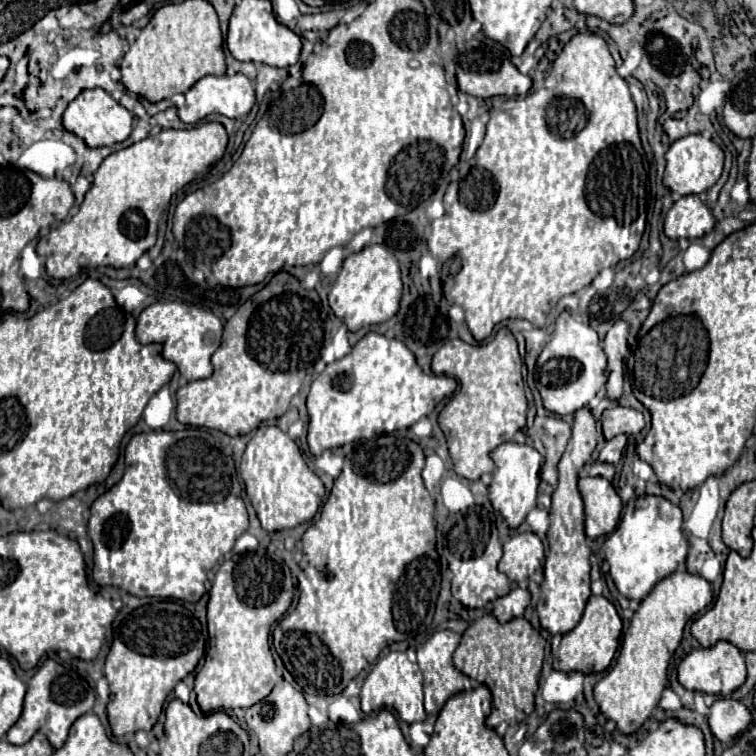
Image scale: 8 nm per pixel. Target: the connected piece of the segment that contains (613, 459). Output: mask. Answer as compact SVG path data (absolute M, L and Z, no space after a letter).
M617 435L615 439L607 441L605 447L601 449L599 453L599 461L605 461L605 463L613 463L617 465L621 461L621 455L623 455L623 449L627 445L627 437L625 435Z

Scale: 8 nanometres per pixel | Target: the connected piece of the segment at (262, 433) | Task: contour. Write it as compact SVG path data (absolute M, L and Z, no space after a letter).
M261 425L247 443L241 459L241 477L261 527L269 533L311 521L325 495L323 481L307 467L295 441L275 425Z

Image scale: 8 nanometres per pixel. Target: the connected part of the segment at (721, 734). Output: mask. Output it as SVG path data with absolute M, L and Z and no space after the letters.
M717 699L711 705L709 727L721 743L731 743L739 733L747 731L753 723L751 711L737 699Z

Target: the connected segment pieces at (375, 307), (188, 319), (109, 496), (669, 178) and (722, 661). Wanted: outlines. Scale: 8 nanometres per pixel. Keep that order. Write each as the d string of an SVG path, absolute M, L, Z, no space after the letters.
M369 245L359 253L351 253L343 261L343 269L329 291L329 305L349 331L359 331L361 327L391 319L399 309L401 291L401 271L395 255L383 245Z
M153 303L145 307L137 319L135 335L139 343L163 343L163 357L167 361L173 361L187 381L205 379L211 375L211 355L221 343L221 331L223 323L205 309L199 309L195 305L185 303Z
M209 429L149 431L133 435L125 447L125 473L107 493L91 505L87 525L93 543L93 579L97 585L113 585L137 597L181 599L197 603L205 593L209 569L223 553L231 551L237 537L249 527L241 485L227 447L217 443Z
M687 135L677 139L665 154L666 167L663 183L679 195L699 195L709 191L723 171L723 151L703 135Z
M719 641L713 647L699 647L693 649L677 667L677 677L679 683L689 689L689 691L703 691L703 693L711 693L711 695L731 695L743 681L745 681L745 661L741 651L727 643L727 641Z

